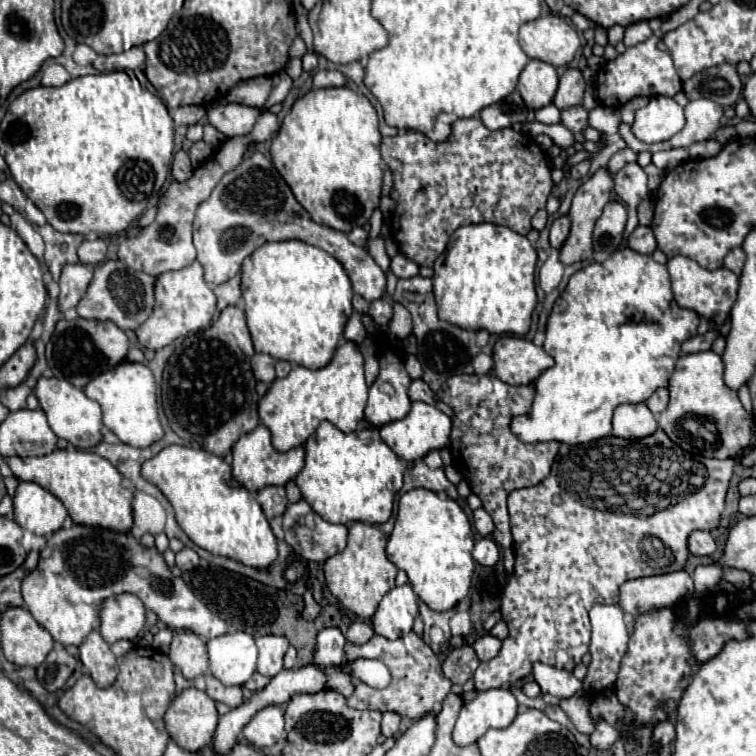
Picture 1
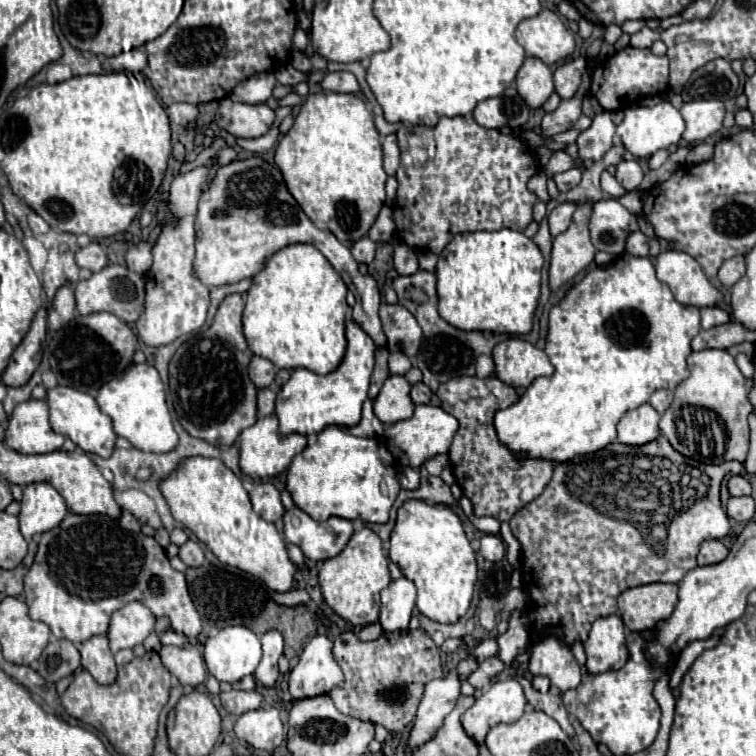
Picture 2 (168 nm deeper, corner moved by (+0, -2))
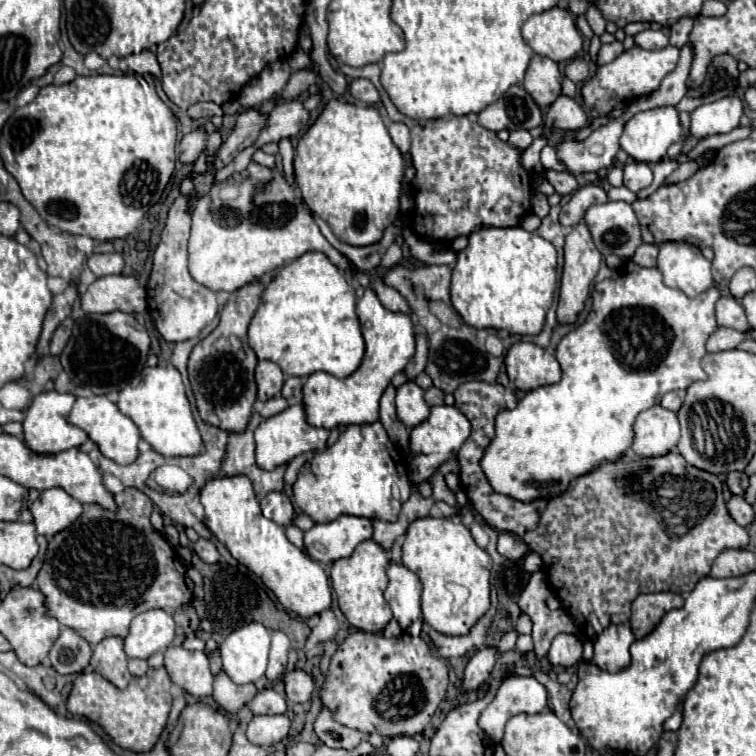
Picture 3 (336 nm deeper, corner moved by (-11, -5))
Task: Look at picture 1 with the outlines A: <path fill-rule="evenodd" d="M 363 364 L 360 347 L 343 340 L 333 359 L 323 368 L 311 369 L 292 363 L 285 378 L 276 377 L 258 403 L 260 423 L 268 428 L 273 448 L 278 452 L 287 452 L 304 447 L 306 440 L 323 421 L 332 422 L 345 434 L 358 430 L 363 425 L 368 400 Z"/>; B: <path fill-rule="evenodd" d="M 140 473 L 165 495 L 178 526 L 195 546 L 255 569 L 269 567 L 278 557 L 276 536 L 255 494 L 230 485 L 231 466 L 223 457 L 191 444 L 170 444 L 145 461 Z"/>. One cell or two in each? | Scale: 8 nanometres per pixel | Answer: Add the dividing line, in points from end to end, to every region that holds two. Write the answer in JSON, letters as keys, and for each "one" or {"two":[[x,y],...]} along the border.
{"A":"one","B":"one"}

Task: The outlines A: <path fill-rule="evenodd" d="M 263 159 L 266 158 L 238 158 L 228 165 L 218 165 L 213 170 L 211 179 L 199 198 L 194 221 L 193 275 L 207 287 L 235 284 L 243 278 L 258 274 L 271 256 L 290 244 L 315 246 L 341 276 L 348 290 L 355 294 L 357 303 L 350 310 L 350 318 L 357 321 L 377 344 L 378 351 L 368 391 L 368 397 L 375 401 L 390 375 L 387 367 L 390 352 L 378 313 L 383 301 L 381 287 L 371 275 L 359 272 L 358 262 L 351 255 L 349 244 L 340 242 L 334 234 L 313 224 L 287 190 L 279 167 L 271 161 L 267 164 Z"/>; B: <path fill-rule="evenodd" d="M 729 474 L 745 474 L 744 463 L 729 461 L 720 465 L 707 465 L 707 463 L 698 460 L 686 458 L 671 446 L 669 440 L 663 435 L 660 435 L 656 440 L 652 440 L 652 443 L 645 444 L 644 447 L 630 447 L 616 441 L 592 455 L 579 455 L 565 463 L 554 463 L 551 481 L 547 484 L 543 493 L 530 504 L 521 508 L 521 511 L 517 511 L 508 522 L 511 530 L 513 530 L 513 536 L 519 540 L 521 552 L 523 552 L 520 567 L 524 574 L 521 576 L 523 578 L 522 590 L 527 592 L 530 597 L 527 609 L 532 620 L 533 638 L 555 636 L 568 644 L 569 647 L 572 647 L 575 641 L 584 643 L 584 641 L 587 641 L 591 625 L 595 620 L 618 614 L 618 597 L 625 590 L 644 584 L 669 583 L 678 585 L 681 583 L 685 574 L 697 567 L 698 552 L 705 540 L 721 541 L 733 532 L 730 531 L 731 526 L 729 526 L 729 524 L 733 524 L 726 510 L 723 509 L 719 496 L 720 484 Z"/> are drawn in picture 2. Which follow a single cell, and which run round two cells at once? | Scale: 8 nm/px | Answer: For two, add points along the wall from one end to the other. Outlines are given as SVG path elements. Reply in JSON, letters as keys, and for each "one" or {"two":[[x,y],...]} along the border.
{"A":"one","B":"one"}

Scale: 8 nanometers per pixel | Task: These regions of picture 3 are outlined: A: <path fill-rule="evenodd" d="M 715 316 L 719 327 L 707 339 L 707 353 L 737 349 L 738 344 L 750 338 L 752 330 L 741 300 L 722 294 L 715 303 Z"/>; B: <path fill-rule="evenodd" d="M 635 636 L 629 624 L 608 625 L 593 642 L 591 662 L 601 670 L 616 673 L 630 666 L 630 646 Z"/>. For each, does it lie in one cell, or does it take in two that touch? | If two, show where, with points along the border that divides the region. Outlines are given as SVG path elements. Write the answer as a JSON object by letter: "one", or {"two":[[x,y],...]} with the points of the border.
{"A":{"two":[[719,326],[728,326],[749,333]]},"B":"one"}

